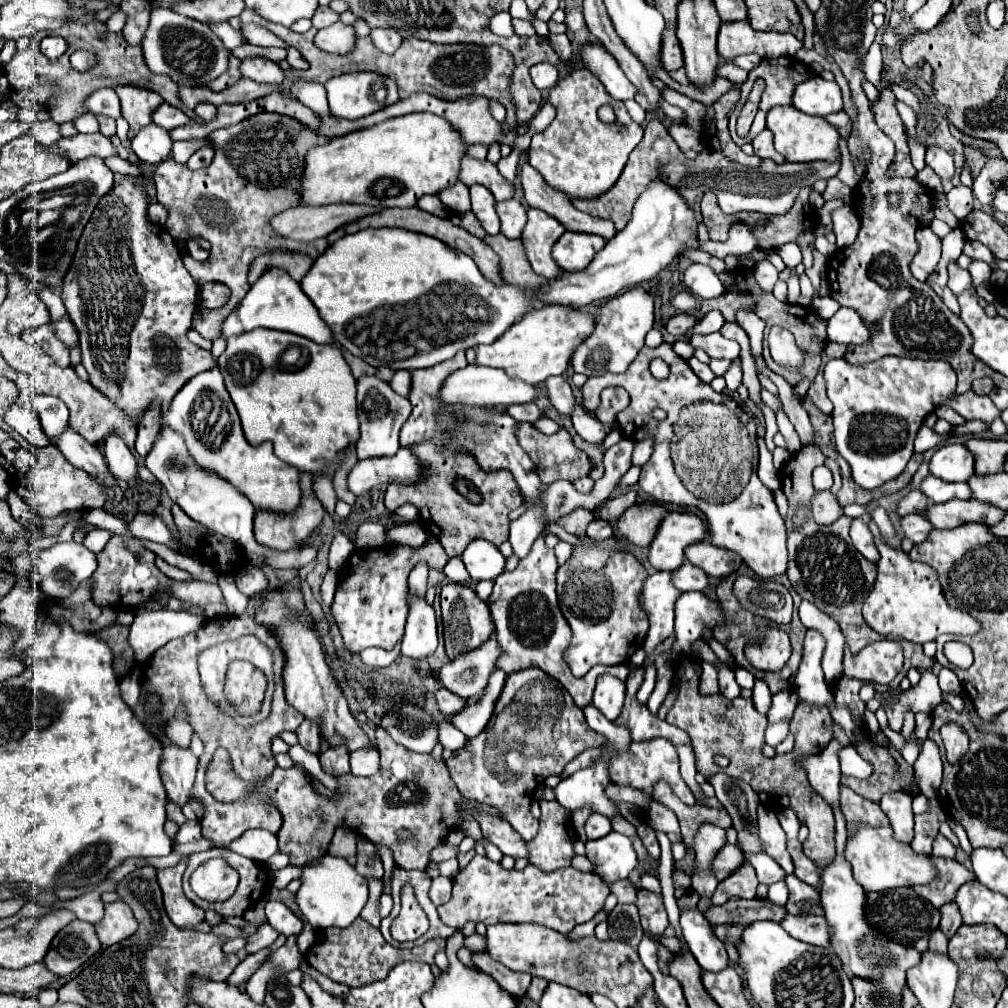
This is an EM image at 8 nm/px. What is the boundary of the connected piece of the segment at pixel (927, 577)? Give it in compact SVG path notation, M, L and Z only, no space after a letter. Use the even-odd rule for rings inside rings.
M874 539L874 543L880 551L878 577L864 603L864 619L876 633L890 639L906 639L924 645L928 641L936 641L936 637L942 633L976 635L982 629L980 621L976 621L970 613L948 605L938 573L932 567L910 561L904 551L890 549L880 539Z

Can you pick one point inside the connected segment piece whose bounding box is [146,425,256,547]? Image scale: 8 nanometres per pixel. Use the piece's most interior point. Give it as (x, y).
(210, 499)

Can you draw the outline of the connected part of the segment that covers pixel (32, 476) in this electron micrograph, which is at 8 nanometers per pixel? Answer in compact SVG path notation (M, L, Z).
M54 445L38 449L38 465L27 473L26 477L20 479L15 491L19 487L22 491L17 493L18 496L24 497L24 502L28 503L28 507L40 517L56 517L62 511L70 511L70 509L88 511L102 507L106 503L104 487L98 485L98 481L94 481L92 477L86 477L82 469L70 465L66 457L60 453L60 449Z

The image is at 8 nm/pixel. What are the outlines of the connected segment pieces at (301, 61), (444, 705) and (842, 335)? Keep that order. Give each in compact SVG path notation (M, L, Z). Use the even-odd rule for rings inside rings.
M294 47L288 49L288 63L290 63L292 69L308 69L310 67L308 61L302 57L302 53L298 49L294 49Z
M440 689L436 693L436 701L438 701L440 711L444 715L454 715L454 713L458 713L466 705L466 699L462 699L462 697L458 697L458 695L450 693L450 691L444 691L444 689Z
M840 307L830 319L828 319L828 339L834 343L866 343L870 337L870 331L866 325L862 325L862 319L854 309Z

